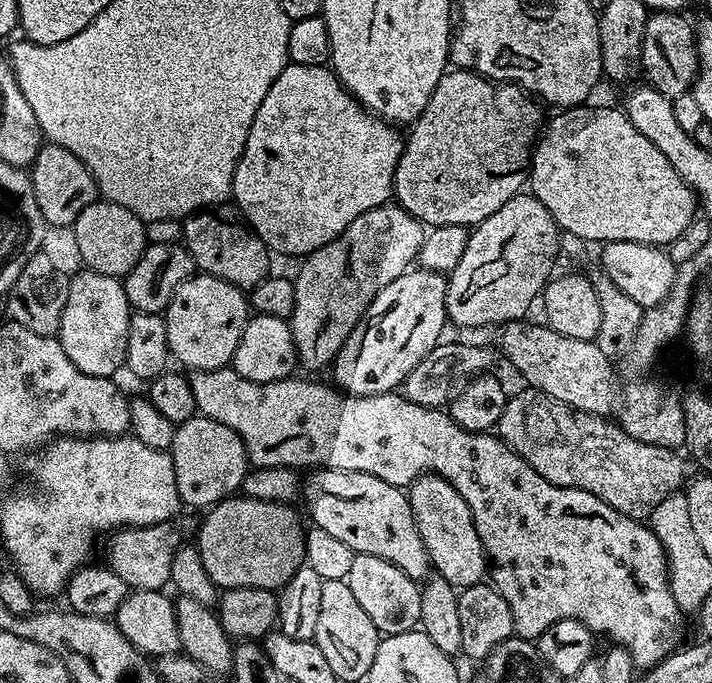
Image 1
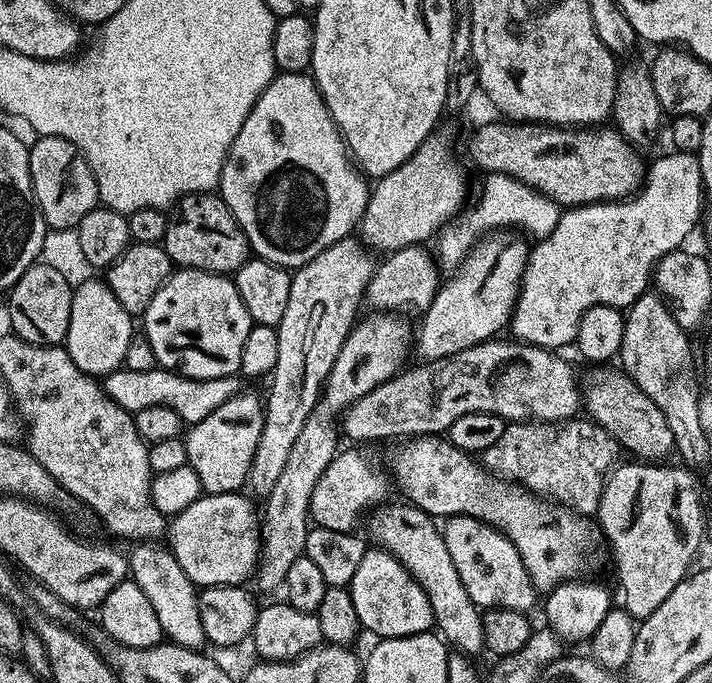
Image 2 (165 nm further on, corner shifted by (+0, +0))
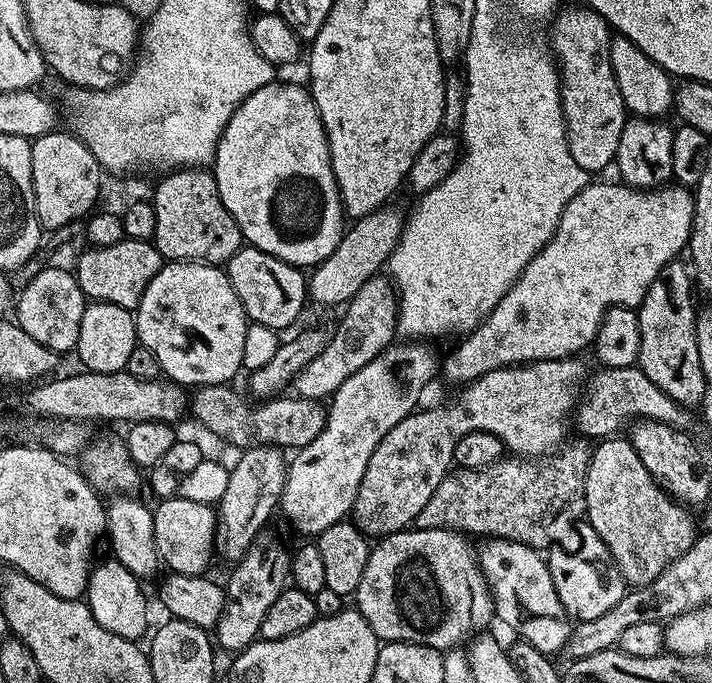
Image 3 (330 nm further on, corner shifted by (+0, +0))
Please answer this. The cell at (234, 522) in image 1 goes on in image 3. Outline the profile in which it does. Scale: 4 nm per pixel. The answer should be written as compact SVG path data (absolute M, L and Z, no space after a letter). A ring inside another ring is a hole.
M179 494L164 498L155 505L152 513L154 522L154 542L163 567L168 572L199 576L207 573L208 563L214 560L214 541L218 527L218 516L213 505L190 502Z

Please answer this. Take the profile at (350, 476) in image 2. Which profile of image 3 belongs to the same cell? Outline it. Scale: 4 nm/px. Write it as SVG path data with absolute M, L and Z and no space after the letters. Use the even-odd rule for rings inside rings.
M580 358L536 360L533 364L518 364L482 374L482 378L459 389L460 397L456 404L448 404L445 408L428 408L425 412L411 412L402 418L402 422L398 422L398 426L394 426L394 430L390 430L390 434L386 434L386 438L382 438L382 442L378 442L374 454L370 454L366 474L362 474L359 507L364 507L368 512L376 512L381 526L388 532L407 529L418 518L422 506L430 502L430 494L438 490L438 482L448 476L454 464L454 446L458 446L458 442L462 442L462 438L471 432L494 434L516 458L544 458L555 453L565 443L564 435L568 432L568 424L570 428L570 421L585 388L584 364Z

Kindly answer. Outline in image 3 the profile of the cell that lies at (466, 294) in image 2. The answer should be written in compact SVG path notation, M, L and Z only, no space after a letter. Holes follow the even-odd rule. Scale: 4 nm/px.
M406 342L402 345L395 343L375 356L358 374L350 374L342 386L332 397L326 408L324 417L324 429L305 448L299 449L296 456L291 457L286 468L284 478L284 493L280 496L278 505L279 511L284 511L284 516L304 535L304 538L315 538L319 536L326 526L334 526L339 520L345 519L348 511L358 504L360 494L360 483L362 474L366 474L366 466L370 462L370 454L406 418L411 412L417 411L420 395L424 392L424 387L432 380L432 375L437 375L438 360L432 357L431 347L420 345L419 343Z

